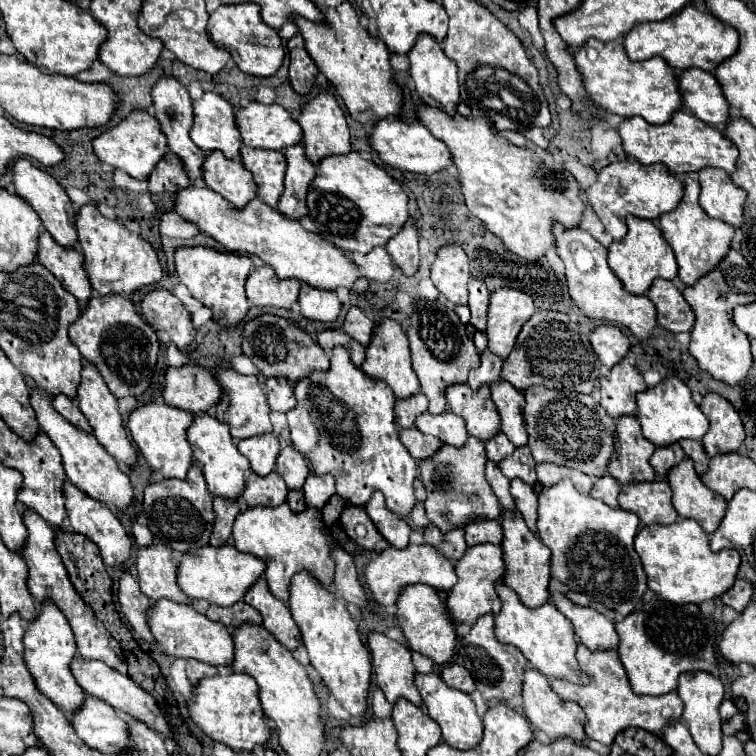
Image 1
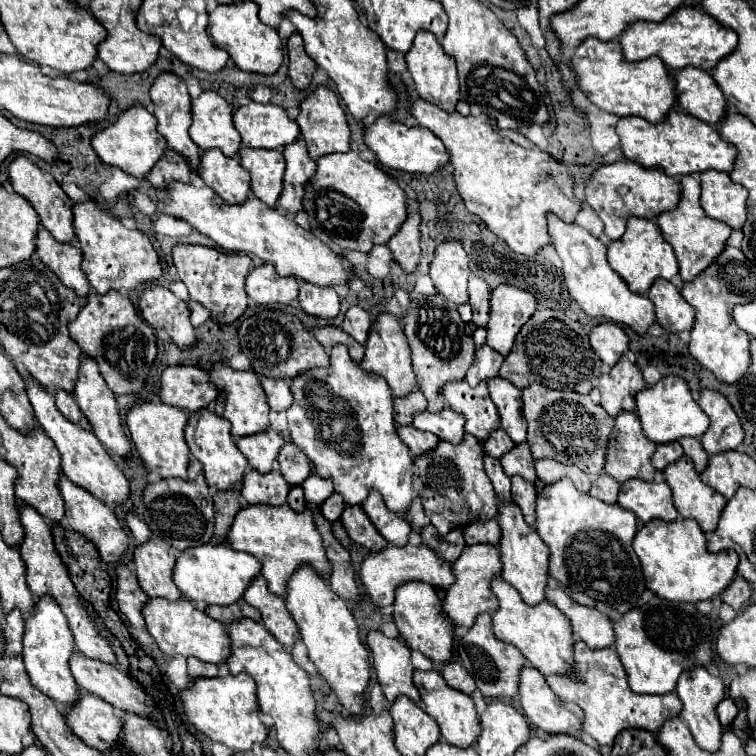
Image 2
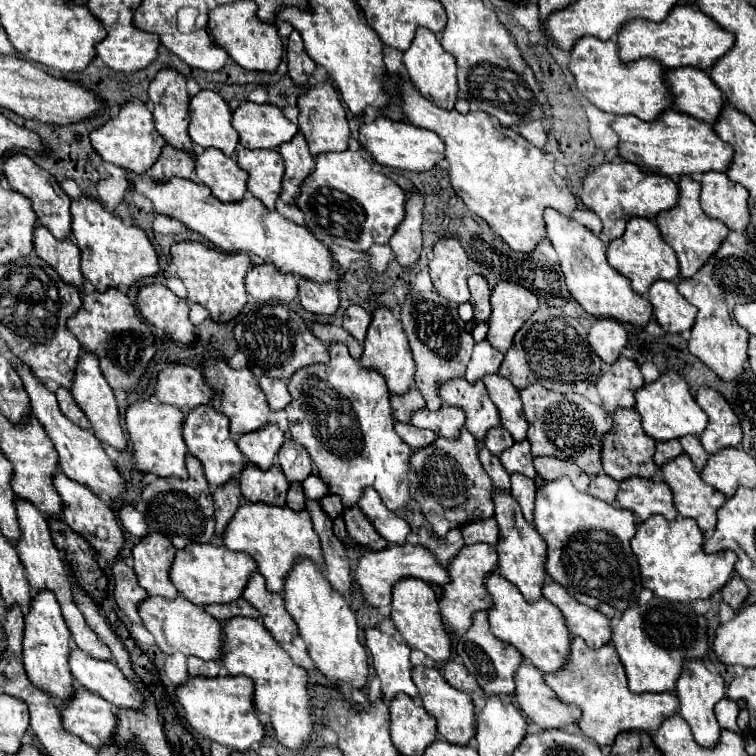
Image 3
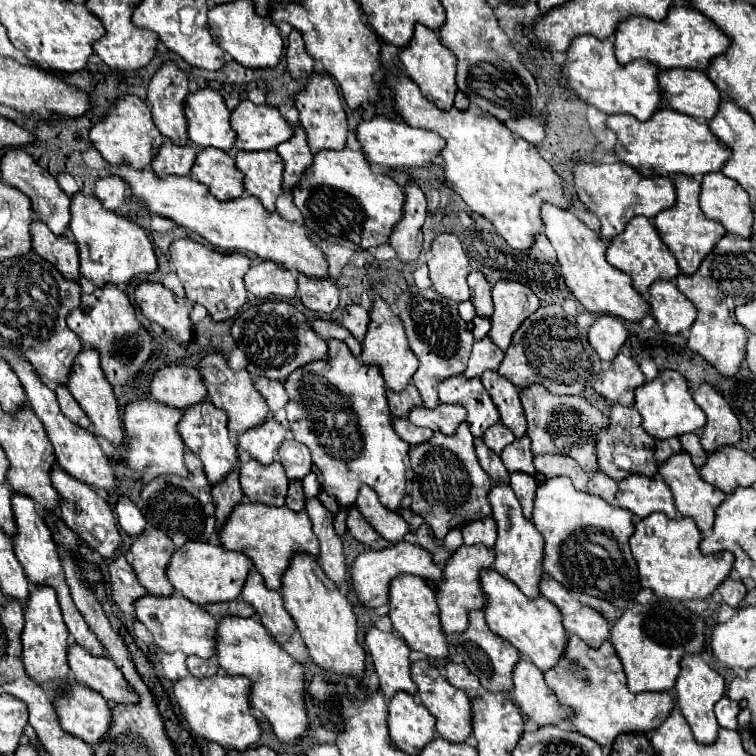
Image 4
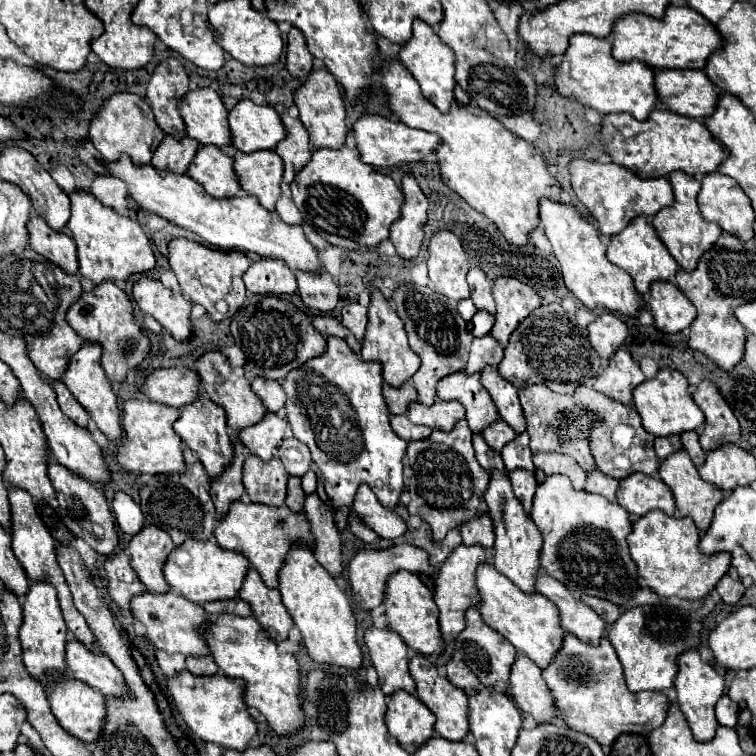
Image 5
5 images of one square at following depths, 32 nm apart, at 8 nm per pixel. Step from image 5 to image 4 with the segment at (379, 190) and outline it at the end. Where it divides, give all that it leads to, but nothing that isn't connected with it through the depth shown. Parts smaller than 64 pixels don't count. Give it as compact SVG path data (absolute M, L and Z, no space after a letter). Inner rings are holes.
M322 150L314 154L314 162L292 188L294 204L304 216L304 224L322 240L352 250L368 250L390 238L392 226L402 218L404 192L386 174L378 174L364 160L360 150ZM308 182L308 190L304 188Z

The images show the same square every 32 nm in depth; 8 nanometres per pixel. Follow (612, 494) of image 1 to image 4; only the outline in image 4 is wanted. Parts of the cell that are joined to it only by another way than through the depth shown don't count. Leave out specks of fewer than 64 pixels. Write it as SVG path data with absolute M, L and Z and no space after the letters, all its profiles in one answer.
M594 472L588 486L586 486L586 492L588 494L596 494L596 496L602 496L606 502L614 504L616 500L616 490L618 490L618 482L612 480L610 476L606 476L604 472Z

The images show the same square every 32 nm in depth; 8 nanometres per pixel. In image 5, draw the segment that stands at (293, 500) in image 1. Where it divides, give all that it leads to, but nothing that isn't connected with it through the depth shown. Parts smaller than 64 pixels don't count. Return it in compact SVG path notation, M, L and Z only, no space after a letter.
M288 476L288 494L286 494L286 506L292 512L302 512L304 506L304 490L300 486L300 478L298 476Z

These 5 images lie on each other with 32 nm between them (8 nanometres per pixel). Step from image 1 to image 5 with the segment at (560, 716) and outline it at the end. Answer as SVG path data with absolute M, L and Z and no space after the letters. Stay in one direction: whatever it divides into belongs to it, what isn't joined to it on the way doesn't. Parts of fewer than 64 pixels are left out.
M516 654L516 660L510 668L510 684L508 694L514 704L536 718L536 722L546 722L556 716L552 692L548 690L540 668L528 660L524 654Z

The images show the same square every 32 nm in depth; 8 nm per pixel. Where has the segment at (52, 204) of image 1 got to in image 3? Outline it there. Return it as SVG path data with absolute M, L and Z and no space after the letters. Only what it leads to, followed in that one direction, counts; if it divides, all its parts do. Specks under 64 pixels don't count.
M16 152L16 154L8 154L6 156L6 160L4 160L4 176L6 176L8 184L14 190L18 190L26 198L30 198L40 224L44 224L60 240L70 236L70 220L72 220L70 218L70 198L64 194L64 190L52 178L52 174L48 174L44 168L34 164L30 156L26 156L22 152Z

